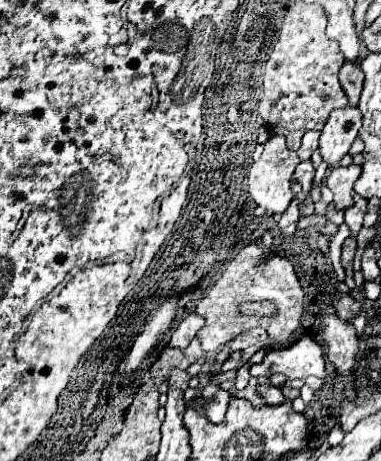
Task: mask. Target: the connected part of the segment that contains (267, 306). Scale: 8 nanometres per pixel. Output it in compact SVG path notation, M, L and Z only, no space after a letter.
M242 302L240 314L244 314L244 316L274 316L276 306L272 302Z

